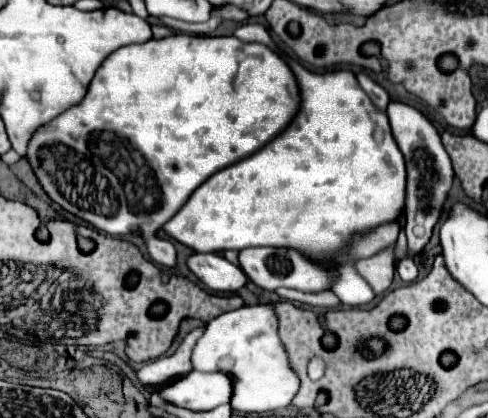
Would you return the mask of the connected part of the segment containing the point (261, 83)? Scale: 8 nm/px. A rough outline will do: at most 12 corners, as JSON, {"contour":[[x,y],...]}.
{"contour":[[176,33],[104,59],[28,141],[64,211],[156,231],[296,115],[272,49]]}

